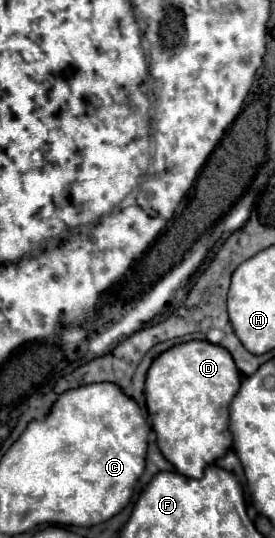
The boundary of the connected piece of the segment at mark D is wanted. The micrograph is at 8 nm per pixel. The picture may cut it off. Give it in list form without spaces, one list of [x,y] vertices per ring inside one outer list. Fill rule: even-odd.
[[[188,341],[164,351],[148,369],[146,377],[146,405],[152,429],[158,435],[158,447],[162,455],[184,477],[202,477],[204,467],[212,465],[218,457],[232,449],[232,435],[228,431],[228,407],[240,387],[240,371],[234,365],[232,355],[208,341]]]

